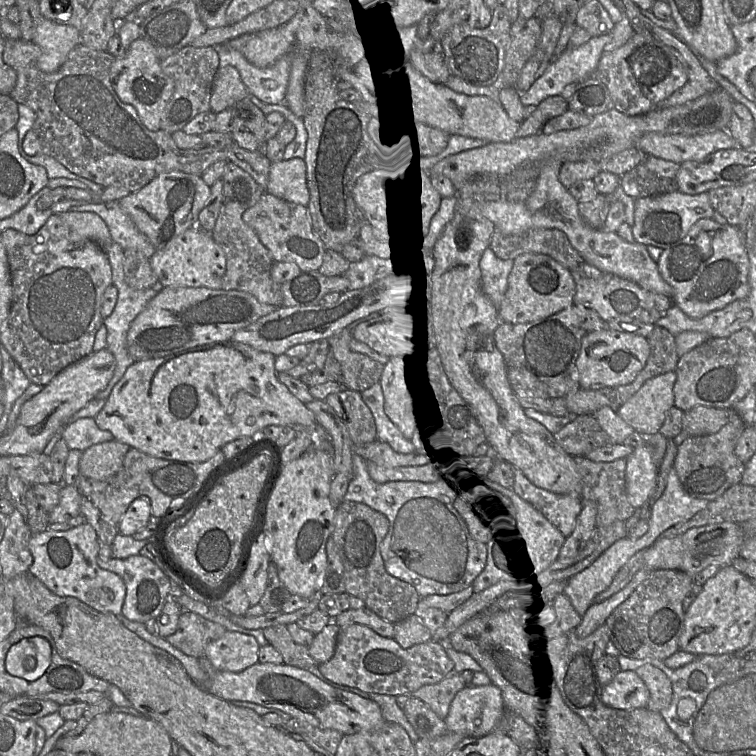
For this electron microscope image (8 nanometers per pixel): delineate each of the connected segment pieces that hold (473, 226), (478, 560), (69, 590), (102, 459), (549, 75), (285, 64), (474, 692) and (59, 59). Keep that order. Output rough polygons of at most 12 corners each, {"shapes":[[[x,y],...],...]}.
{"shapes":[[[472,194],[431,247],[435,347],[486,442],[535,486],[580,495],[573,457],[524,413],[480,259]],[[353,453],[344,501],[383,514],[386,571],[420,599],[472,586],[473,540],[449,482],[376,483]],[[90,524],[32,534],[28,572],[60,597],[122,614]],[[115,439],[89,447],[80,475],[99,481],[119,471],[130,448]],[[612,31],[566,49],[527,91],[524,106],[594,76]],[[217,47],[220,66],[237,68],[249,95],[285,102],[293,56],[257,67],[238,50]],[[495,684],[466,685],[444,721],[447,732],[481,738],[505,711]],[[41,16],[32,41],[39,69],[53,73],[81,43],[74,26]]]}

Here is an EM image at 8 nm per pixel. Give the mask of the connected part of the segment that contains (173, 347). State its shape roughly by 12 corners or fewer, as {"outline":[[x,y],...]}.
{"outline":[[163,287],[132,321],[138,362],[229,341],[275,309],[237,290]]}

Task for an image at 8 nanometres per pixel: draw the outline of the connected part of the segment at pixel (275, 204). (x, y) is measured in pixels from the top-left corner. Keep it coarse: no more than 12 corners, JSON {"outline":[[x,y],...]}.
{"outline":[[264,193],[243,214],[274,262],[318,271],[306,206]]}

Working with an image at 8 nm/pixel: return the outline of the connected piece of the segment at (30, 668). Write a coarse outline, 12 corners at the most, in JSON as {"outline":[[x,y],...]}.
{"outline":[[41,637],[9,649],[6,671],[27,681],[40,678],[52,650]]}

